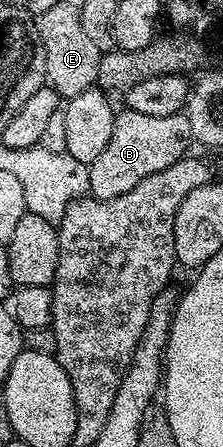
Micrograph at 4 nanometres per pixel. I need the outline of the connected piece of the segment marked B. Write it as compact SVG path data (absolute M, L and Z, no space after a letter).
M130 108L118 111L113 117L111 139L103 154L99 154L99 158L89 165L88 195L95 200L119 198L119 194L135 190L143 178L151 178L151 174L159 174L159 170L175 166L175 162L182 160L190 151L189 144L193 143L191 124L184 111L167 114L167 118L139 114L139 110Z

